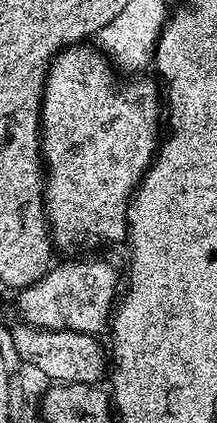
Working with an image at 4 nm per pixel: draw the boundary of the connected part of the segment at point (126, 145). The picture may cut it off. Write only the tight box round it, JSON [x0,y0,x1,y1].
[40,44,162,250]

